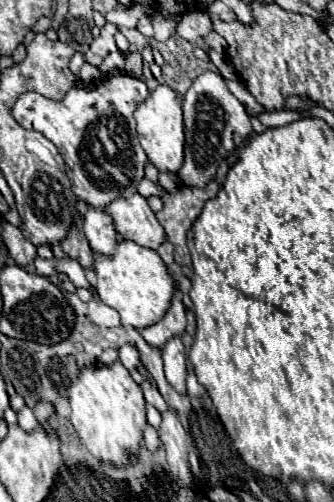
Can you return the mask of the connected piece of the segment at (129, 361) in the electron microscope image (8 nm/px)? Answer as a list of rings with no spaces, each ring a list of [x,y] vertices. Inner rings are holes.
[[[121,346],[119,348],[119,362],[127,368],[127,370],[133,370],[133,368],[137,368],[139,364],[141,364],[141,360],[139,360],[139,352],[135,350],[135,346]]]

